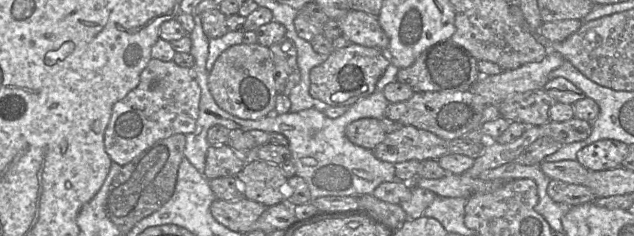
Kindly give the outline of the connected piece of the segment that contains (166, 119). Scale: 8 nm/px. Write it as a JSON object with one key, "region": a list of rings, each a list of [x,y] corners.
{"region":[[[151,58],[140,75],[139,84],[112,108],[104,134],[106,152],[112,162],[123,166],[157,141],[195,130],[199,116],[200,86],[194,66],[185,68],[172,61]]]}

